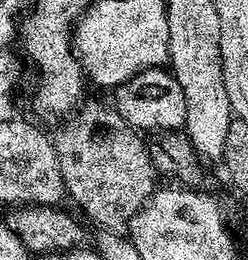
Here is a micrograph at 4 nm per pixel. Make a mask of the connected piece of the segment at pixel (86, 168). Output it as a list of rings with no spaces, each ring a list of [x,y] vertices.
[[[92,105],[82,113],[52,137],[67,196],[101,230],[127,230],[136,212],[158,188],[156,165],[140,138],[143,136],[126,124],[115,108]]]

